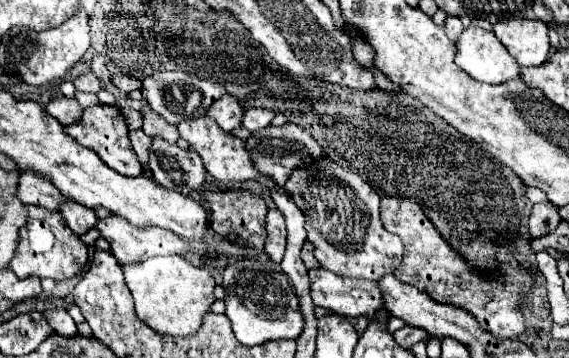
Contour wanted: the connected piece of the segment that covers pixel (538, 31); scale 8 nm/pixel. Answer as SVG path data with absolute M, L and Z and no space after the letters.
M502 20L494 24L494 34L520 66L540 66L550 56L548 26L540 20Z

